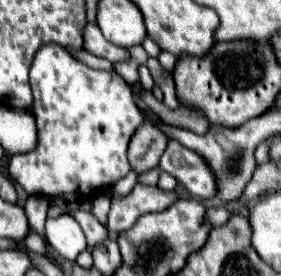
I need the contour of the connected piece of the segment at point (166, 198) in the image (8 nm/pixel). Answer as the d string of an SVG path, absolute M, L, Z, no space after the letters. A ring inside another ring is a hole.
M136 185L130 195L122 199L112 199L110 215L108 215L108 229L122 233L128 231L138 217L154 211L164 211L176 201L174 193L164 193L154 187Z

